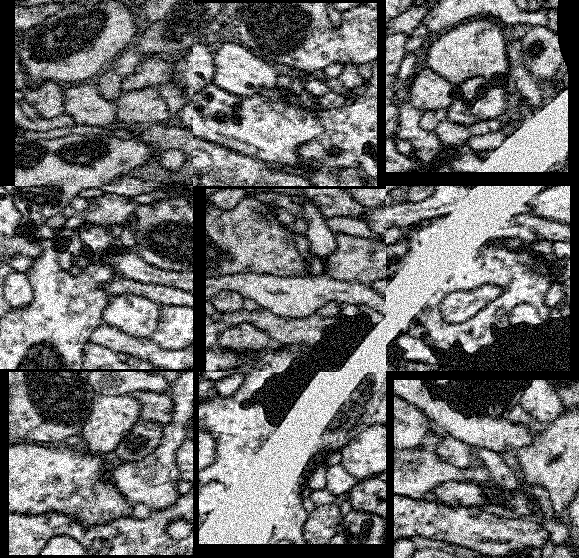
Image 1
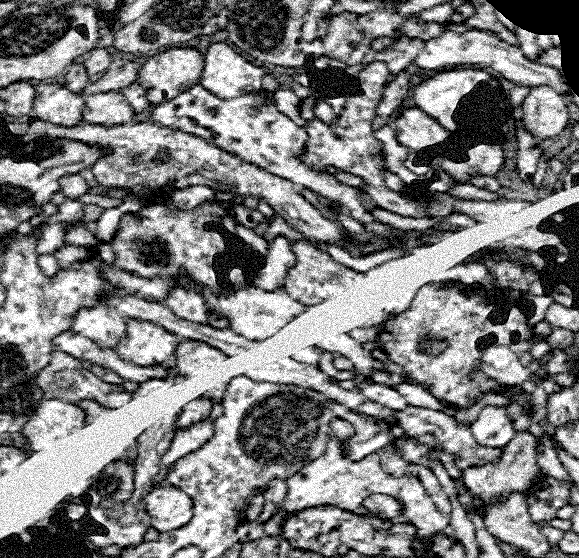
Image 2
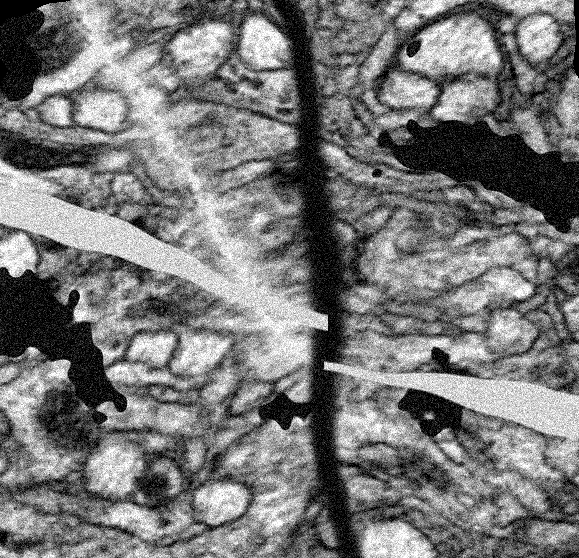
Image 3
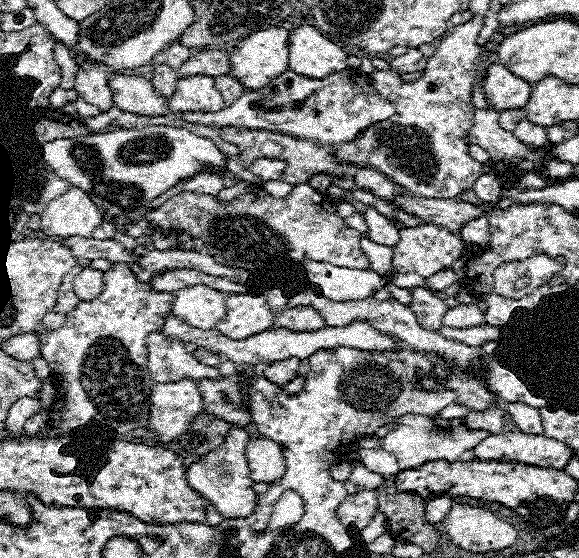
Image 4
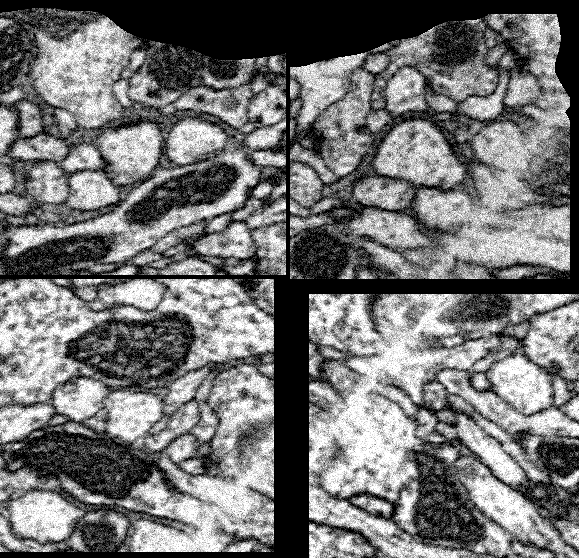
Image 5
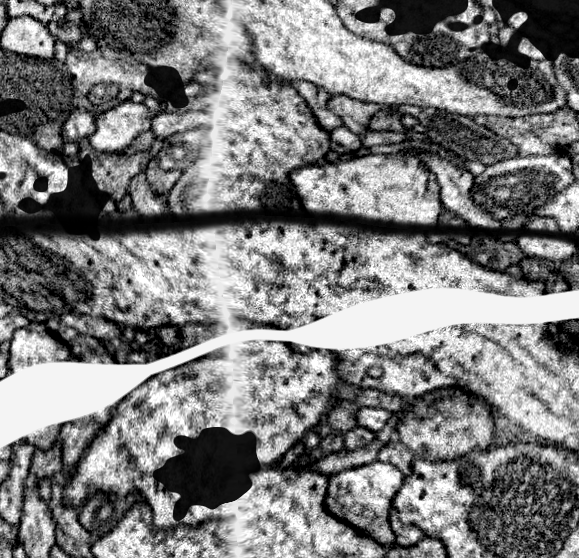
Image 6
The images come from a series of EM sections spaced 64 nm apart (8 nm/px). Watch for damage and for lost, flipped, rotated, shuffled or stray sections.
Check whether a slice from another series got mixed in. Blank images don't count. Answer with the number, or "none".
6

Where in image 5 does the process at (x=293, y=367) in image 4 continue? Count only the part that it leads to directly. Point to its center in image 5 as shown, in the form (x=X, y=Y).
(x=180, y=450)

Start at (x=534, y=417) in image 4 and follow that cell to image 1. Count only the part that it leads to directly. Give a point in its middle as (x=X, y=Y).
(x=502, y=473)

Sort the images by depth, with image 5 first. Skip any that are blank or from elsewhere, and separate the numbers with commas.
5, 3, 2, 1, 4

